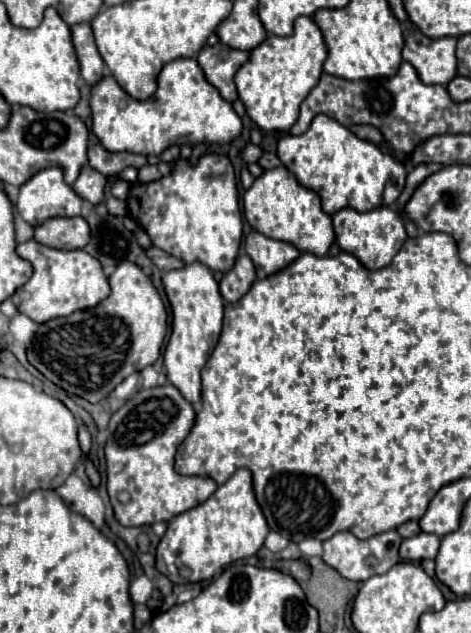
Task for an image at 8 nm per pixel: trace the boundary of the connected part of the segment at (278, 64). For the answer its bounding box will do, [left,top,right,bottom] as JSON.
[234,16,326,132]

